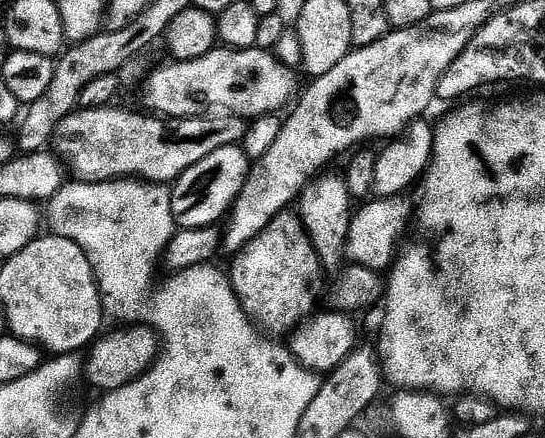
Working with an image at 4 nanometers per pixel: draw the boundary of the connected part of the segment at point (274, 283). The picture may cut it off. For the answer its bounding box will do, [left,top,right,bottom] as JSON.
[230,212,322,332]

